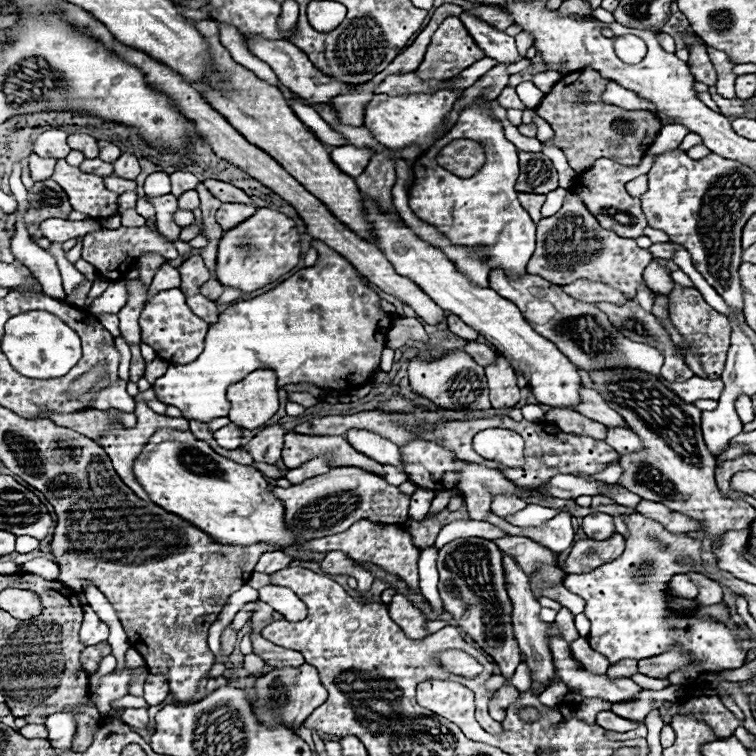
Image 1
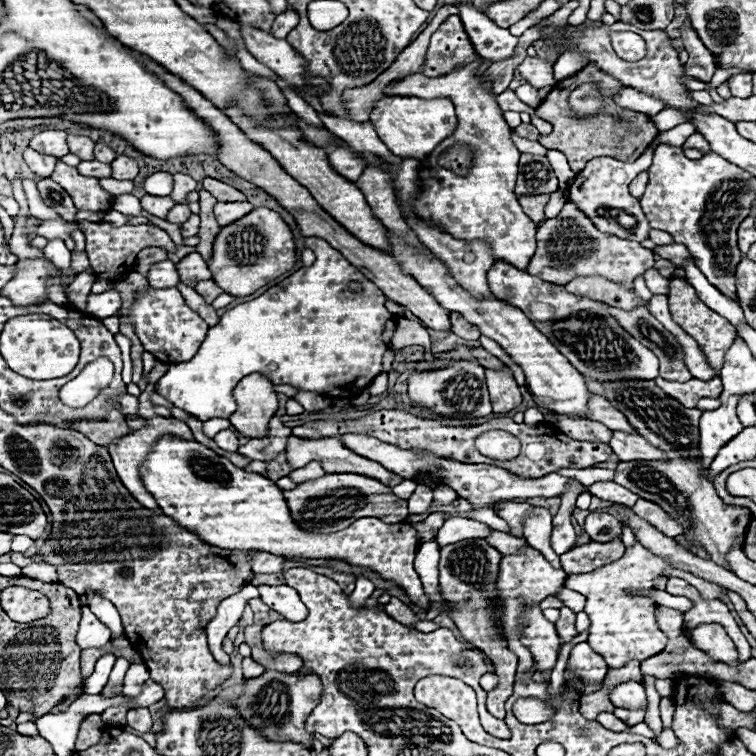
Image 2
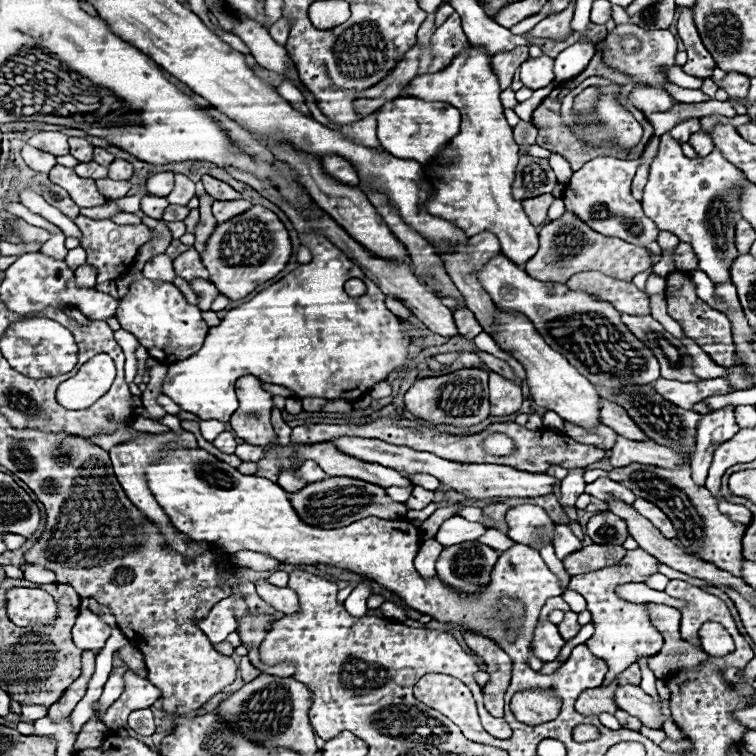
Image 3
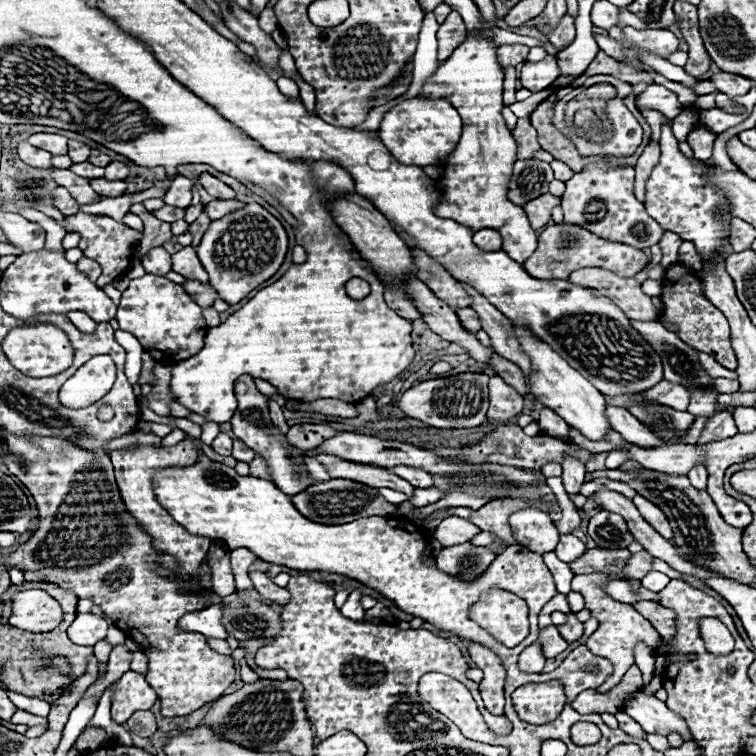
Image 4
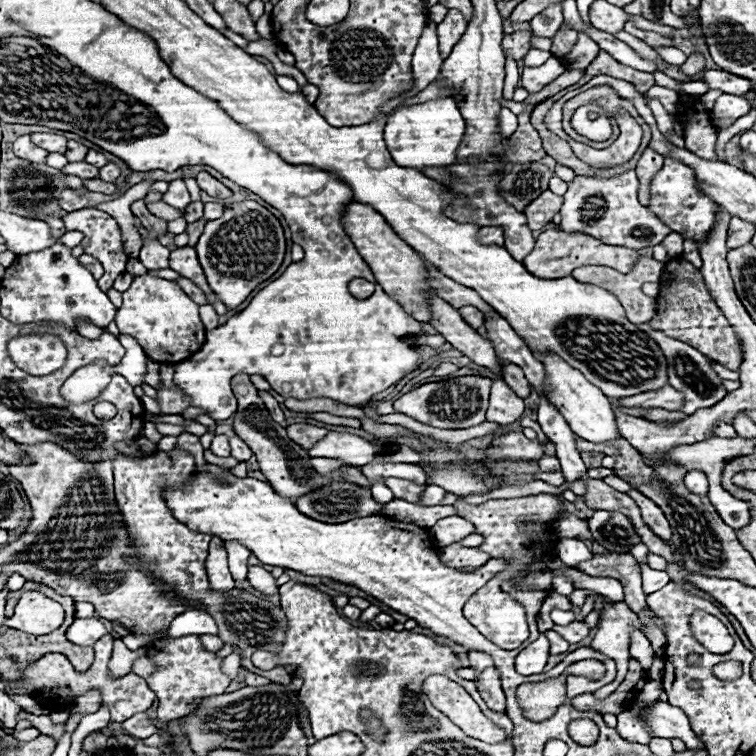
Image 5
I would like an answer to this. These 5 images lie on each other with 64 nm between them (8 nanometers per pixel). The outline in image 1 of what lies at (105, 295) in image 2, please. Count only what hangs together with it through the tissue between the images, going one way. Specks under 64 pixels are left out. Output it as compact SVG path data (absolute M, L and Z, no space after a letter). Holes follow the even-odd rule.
M122 280L110 282L110 286L104 290L102 296L94 298L88 312L92 316L100 316L100 314L118 314L120 308L126 304L126 288L122 284Z

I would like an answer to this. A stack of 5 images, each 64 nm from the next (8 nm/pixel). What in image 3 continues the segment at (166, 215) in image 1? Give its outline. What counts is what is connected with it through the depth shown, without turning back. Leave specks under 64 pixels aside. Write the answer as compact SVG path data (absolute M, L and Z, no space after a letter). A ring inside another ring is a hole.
M144 196L142 198L142 208L144 208L144 214L152 216L152 218L160 218L164 208L168 206L168 202L160 196Z

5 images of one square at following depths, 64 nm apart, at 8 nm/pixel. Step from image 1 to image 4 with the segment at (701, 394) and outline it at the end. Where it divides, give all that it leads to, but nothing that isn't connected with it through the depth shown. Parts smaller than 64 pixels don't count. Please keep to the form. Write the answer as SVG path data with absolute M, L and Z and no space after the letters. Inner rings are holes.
M716 378L716 380L714 380L714 388L716 388L718 392L724 392L724 394L732 394L732 392L738 392L738 380ZM662 380L662 384L656 384L654 388L642 392L642 400L664 404L674 410L686 410L688 402L690 402L690 392L680 384L672 384L668 380Z

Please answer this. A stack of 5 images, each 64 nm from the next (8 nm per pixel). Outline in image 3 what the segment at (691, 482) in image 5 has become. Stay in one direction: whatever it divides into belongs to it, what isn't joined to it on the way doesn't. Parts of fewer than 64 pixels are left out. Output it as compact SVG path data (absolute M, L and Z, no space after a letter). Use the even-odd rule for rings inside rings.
M734 406L714 410L710 416L700 418L698 436L696 436L696 452L692 456L692 480L698 486L704 486L714 446L730 440L738 430L740 428L734 420Z

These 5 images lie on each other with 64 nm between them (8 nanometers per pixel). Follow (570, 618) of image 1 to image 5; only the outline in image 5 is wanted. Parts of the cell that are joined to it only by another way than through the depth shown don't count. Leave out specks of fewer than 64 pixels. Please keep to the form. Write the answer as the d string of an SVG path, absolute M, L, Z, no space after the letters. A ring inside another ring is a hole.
M570 622L568 626L552 626L554 632L558 632L564 640L568 640L570 644L576 644L580 642L582 638L586 638L590 634L590 628L586 622Z

